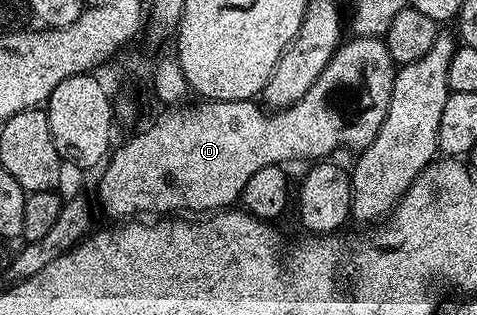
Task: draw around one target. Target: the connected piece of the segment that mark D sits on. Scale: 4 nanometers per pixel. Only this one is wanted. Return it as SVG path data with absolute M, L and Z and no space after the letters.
M382 38L349 39L335 52L329 65L321 69L321 77L317 77L317 81L309 85L309 91L301 97L301 101L293 105L267 110L250 99L213 99L200 102L200 107L180 106L178 109L168 110L171 111L168 115L161 116L152 127L133 136L124 147L116 146L113 154L106 160L102 168L103 176L99 179L99 203L103 206L104 213L111 218L108 220L115 221L120 217L155 217L160 213L222 211L240 202L249 177L253 177L257 169L288 165L294 159L319 161L324 157L334 156L331 154L338 147L348 147L352 153L358 153L369 146L381 129L381 121L385 121L397 67L391 62L387 44Z

